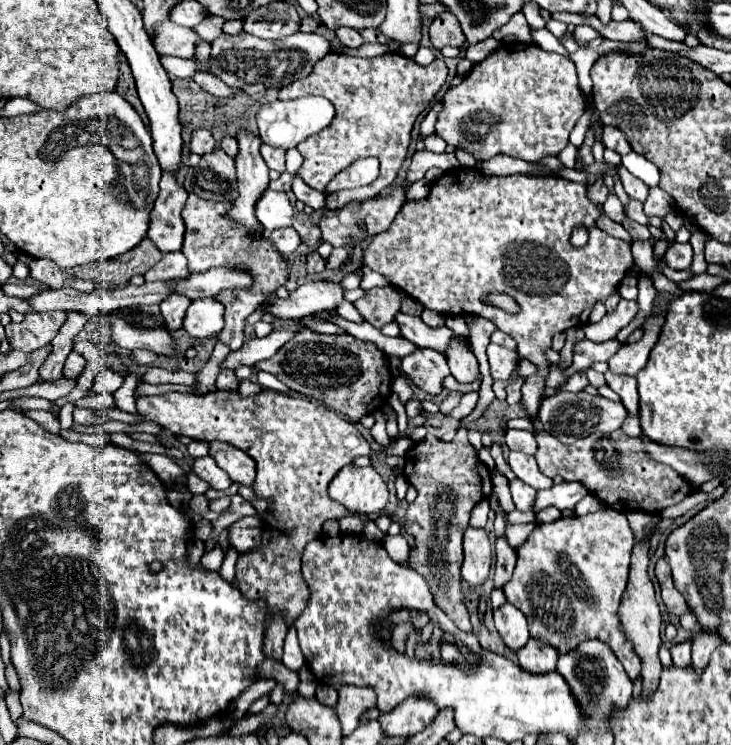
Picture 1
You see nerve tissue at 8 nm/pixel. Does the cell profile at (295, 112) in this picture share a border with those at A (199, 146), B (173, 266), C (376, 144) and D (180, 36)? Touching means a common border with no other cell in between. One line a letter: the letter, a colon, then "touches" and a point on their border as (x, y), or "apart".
A: apart
B: apart
C: touches (313, 95)
D: apart

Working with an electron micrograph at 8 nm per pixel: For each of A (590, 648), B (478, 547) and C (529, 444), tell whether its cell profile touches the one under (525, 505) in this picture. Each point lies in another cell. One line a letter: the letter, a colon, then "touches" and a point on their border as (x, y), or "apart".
A: apart
B: apart
C: apart

